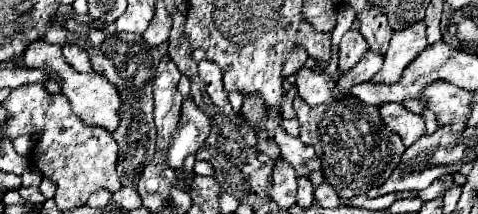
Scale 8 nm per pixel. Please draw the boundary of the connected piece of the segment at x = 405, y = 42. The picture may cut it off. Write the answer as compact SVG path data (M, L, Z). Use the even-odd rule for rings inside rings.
M417 22L403 32L395 32L391 38L391 44L387 48L383 68L375 74L375 78L371 82L377 82L377 84L399 82L405 66L409 66L419 56L419 52L425 50L425 46L427 46L427 42L425 42L425 24L423 22Z

